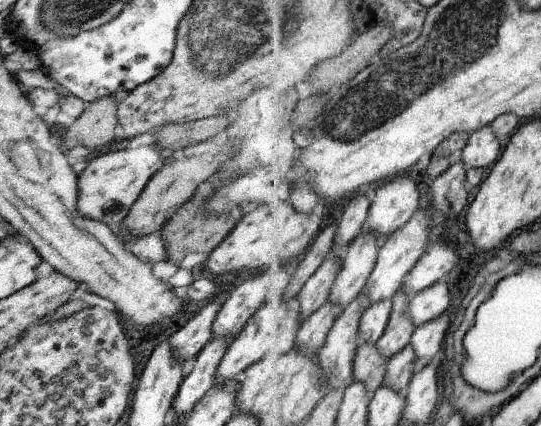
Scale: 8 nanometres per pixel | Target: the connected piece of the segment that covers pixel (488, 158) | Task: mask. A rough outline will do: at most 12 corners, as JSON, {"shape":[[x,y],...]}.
{"shape":[[492,125],[471,134],[460,158],[468,169],[501,157]]}

